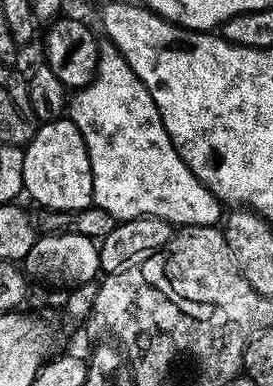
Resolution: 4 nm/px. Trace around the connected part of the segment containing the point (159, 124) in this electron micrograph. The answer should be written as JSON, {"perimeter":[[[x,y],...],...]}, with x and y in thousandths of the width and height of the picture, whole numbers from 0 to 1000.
{"perimeter":[[[418,117],[363,124],[352,194],[253,254],[249,301],[293,329],[322,381],[344,531],[396,547],[421,575],[568,562],[678,588],[795,585],[817,570],[813,523],[659,412],[542,225],[513,215],[498,184],[469,174],[469,153]]]}

